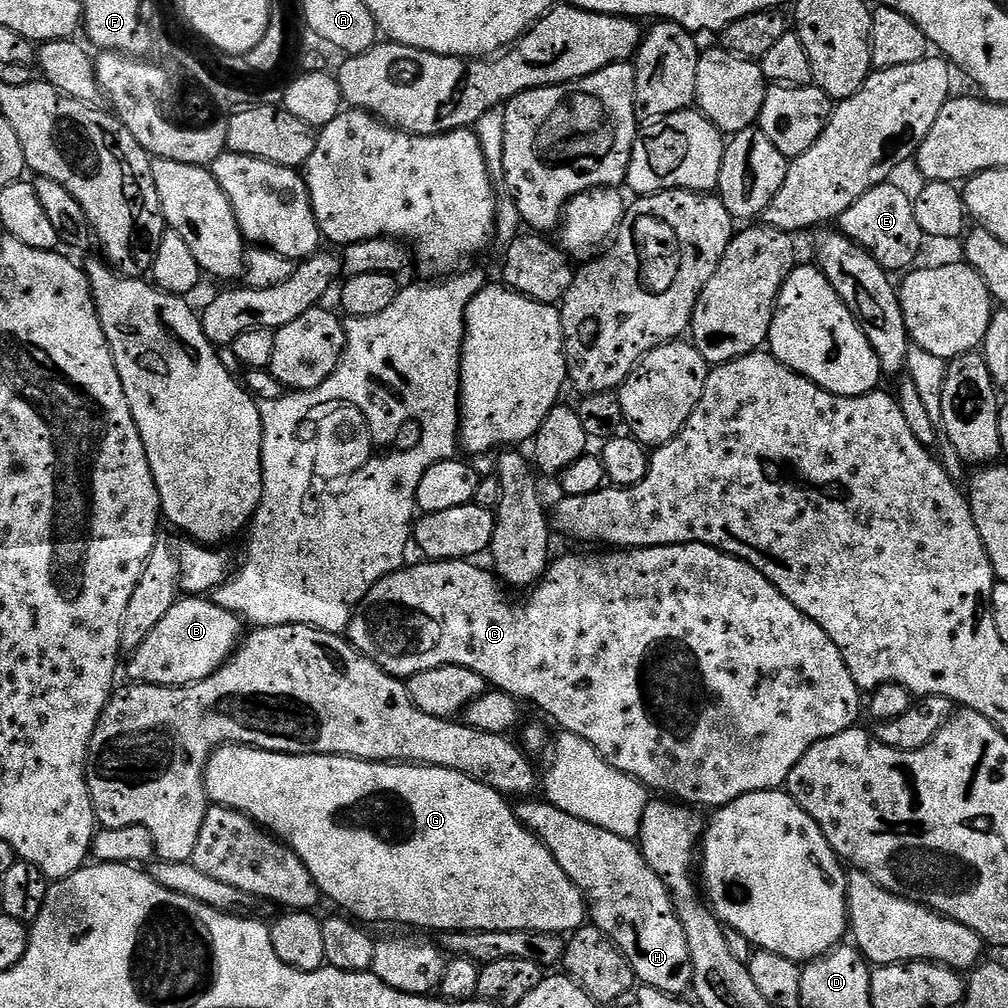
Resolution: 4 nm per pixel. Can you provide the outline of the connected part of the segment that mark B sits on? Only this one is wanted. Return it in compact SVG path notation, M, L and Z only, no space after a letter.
M181 598L176 601L174 606L170 606L170 614L166 614L166 618L162 618L162 622L158 622L158 626L154 626L154 630L150 630L146 642L142 642L142 646L138 646L138 650L127 657L126 668L128 664L129 676L127 679L138 684L156 684L160 688L178 688L186 684L197 684L199 680L205 680L213 676L230 659L242 640L240 627L242 627L242 621L239 616L235 616L230 610L224 610L222 606L218 606L210 598Z

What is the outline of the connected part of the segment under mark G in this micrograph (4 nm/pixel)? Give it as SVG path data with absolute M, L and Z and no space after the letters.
M225 744L223 748L217 748L208 760L204 771L204 789L213 805L244 813L292 848L294 854L302 858L306 870L310 870L314 882L320 888L321 897L328 899L329 896L340 907L337 909L357 921L369 925L409 924L412 927L409 929L429 928L435 934L482 930L534 930L571 934L585 927L586 901L578 885L566 875L562 866L558 866L558 862L554 862L550 850L542 846L540 839L521 824L513 805L505 797L461 772L449 768L429 768L427 764L355 760L353 756L291 756L285 752L264 752L261 748L250 748L247 744Z

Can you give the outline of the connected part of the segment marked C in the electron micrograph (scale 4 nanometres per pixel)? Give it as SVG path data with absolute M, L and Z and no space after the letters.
M675 544L674 546L658 546L657 548L634 548L631 550L616 550L611 554L613 556L564 556L561 560L553 559L546 575L539 584L531 589L530 595L532 597L521 608L515 608L504 597L505 585L489 569L488 573L486 569L479 568L476 565L479 563L472 560L429 560L427 562L419 562L420 564L414 565L413 568L405 566L398 572L391 572L369 590L366 598L360 603L360 607L352 614L352 620L348 623L346 639L361 654L373 660L378 667L389 672L391 676L407 678L418 674L422 670L434 670L447 664L462 666L466 670L474 670L493 689L515 696L521 702L529 700L530 703L537 704L546 715L553 716L561 724L559 727L563 731L570 734L578 734L578 738L586 738L586 742L590 742L590 746L594 746L598 750L600 757L606 762L610 762L610 766L630 774L653 793L665 792L668 795L665 797L671 798L673 801L683 802L688 806L699 806L701 809L708 808L707 810L723 808L725 804L734 802L746 794L783 789L787 785L790 770L794 770L794 766L798 766L798 762L804 757L806 750L810 750L810 746L814 746L834 734L842 734L847 728L853 727L859 721L856 719L860 716L860 708L862 712L862 693L860 687L854 682L854 678L850 678L850 670L846 670L846 662L842 662L842 654L838 650L838 646L834 646L834 642L830 642L826 630L822 630L822 626L818 626L818 622L806 618L806 614L802 614L802 610L798 610L798 606L794 606L794 602L790 602L790 598L786 598L780 593L763 574L758 570L754 570L754 566L750 566L722 550L711 548L705 544Z

